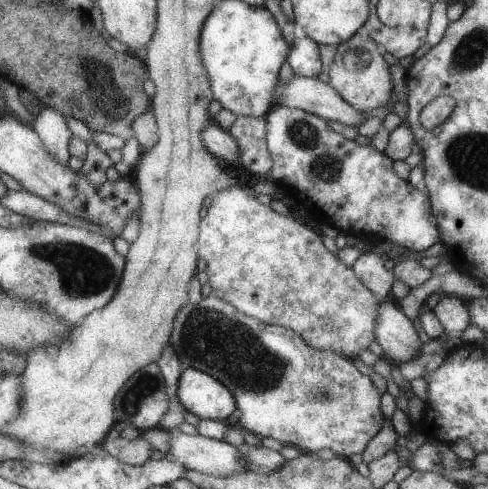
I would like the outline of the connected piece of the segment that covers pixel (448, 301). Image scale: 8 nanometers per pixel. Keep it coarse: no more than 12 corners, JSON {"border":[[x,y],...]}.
{"border":[[443,295],[430,310],[447,334],[470,325],[466,302]]}

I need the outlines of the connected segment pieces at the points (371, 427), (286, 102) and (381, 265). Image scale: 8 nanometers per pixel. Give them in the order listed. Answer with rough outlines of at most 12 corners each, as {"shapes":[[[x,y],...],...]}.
{"shapes":[[[214,295],[169,345],[251,434],[348,459],[384,418],[374,380]],[[294,74],[278,82],[274,104],[359,128],[361,111],[329,83]],[[365,252],[352,264],[355,278],[388,299],[394,274],[384,257]]]}

